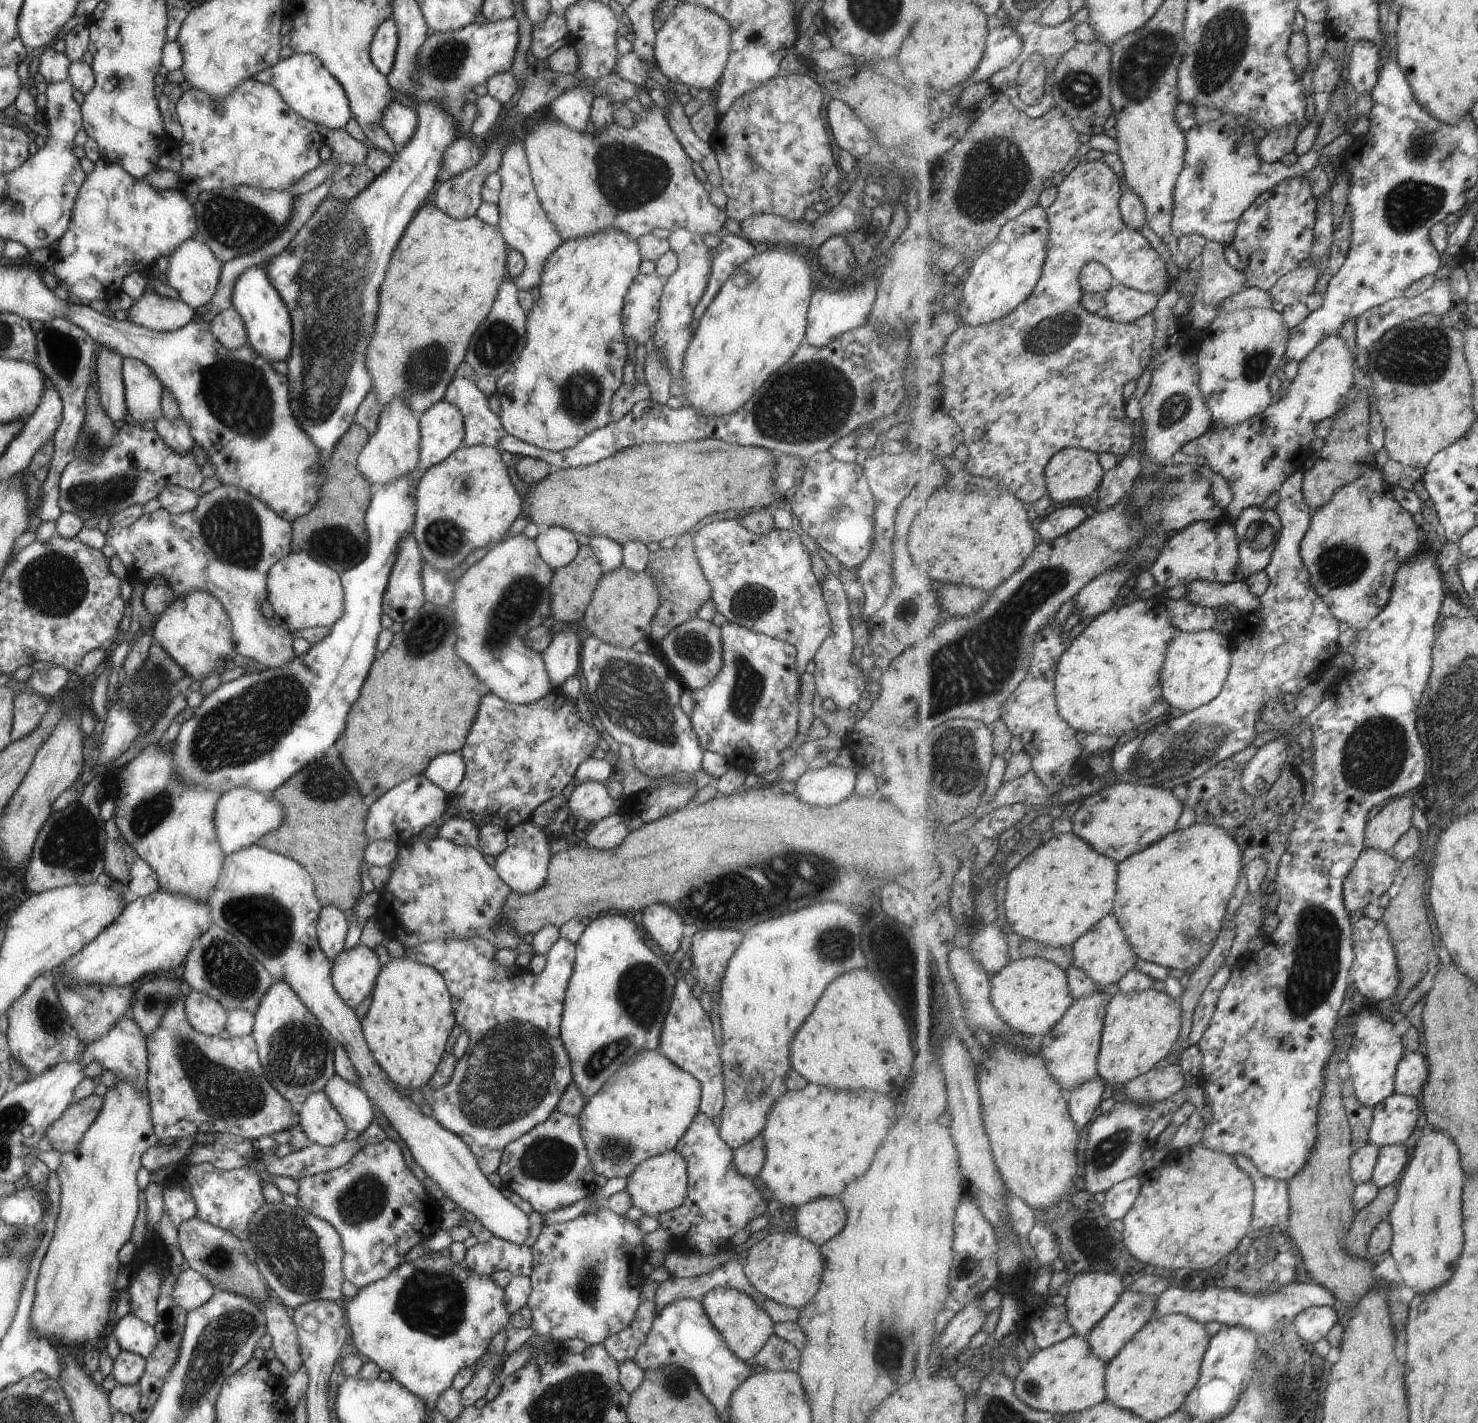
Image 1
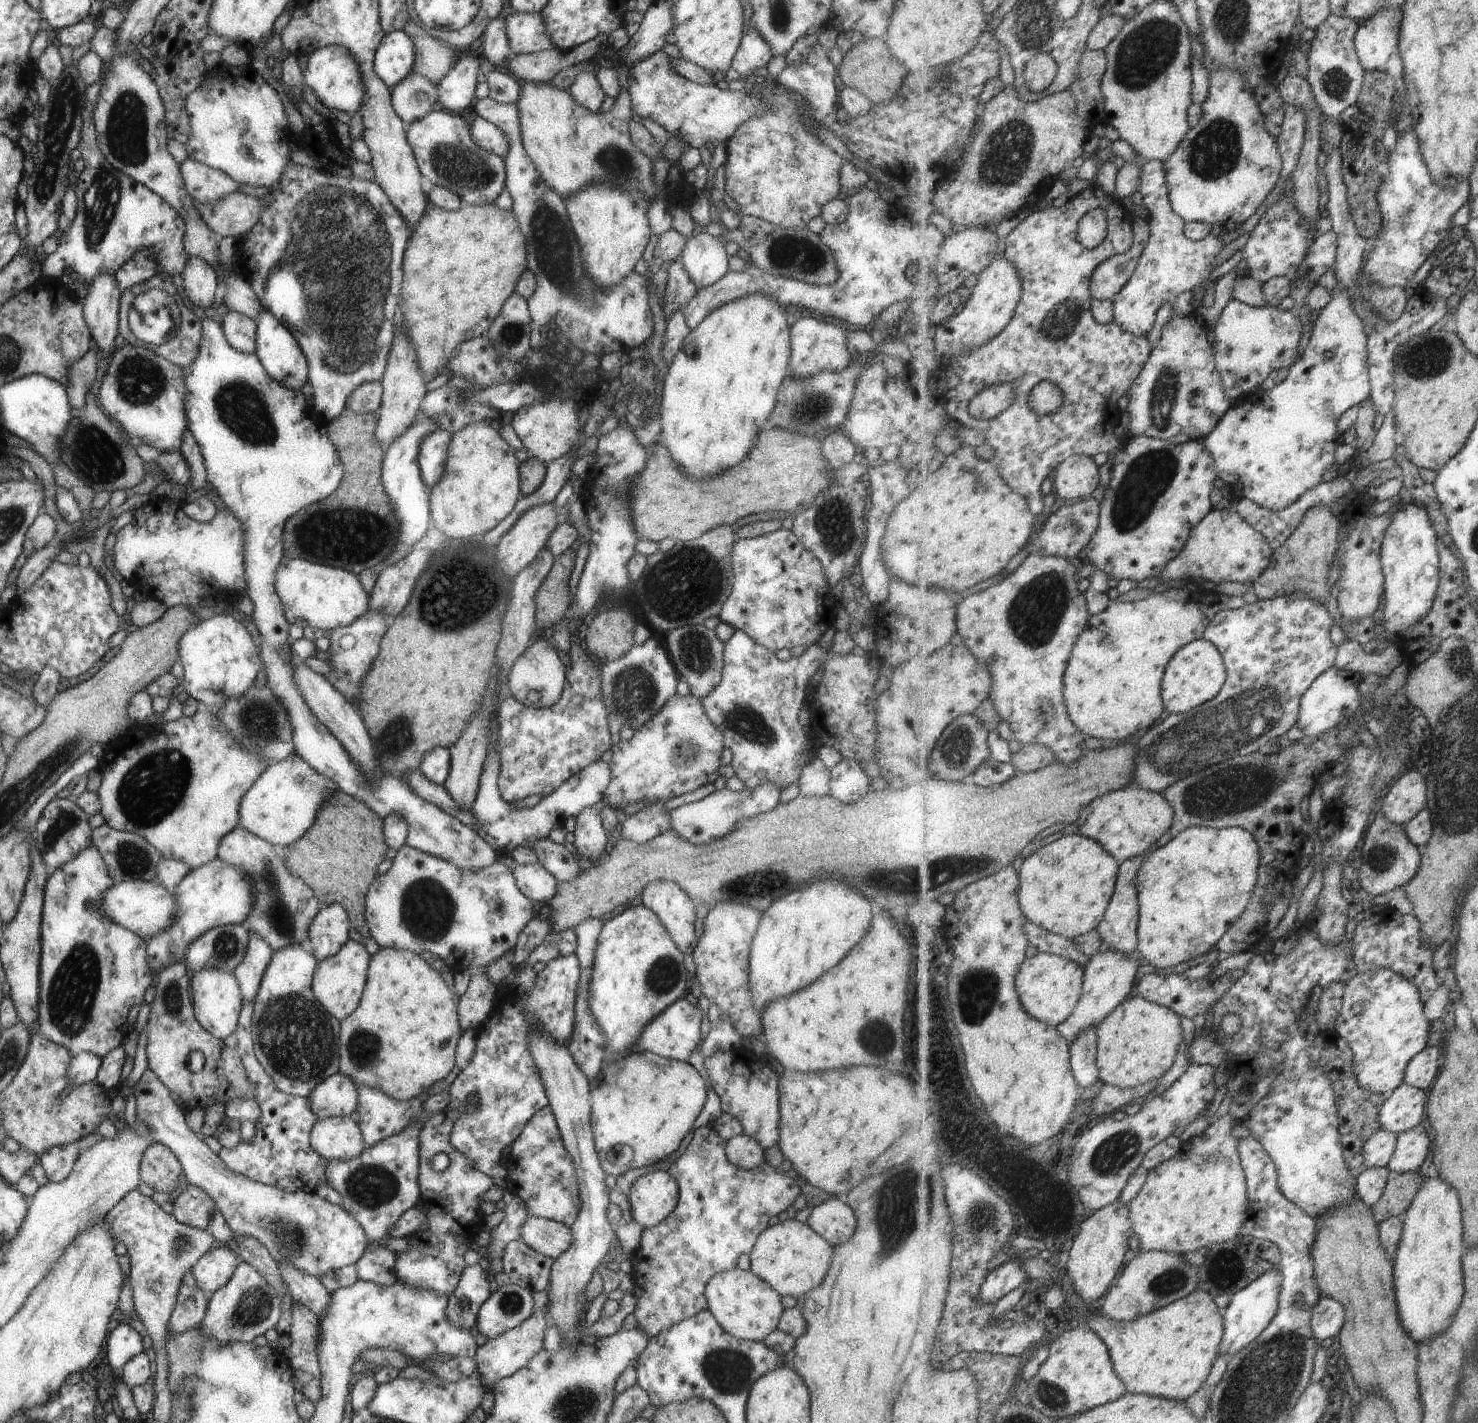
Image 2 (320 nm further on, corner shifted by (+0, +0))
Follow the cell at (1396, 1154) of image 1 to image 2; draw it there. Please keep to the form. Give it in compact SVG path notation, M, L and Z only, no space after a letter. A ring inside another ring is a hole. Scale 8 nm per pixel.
M1421 1124L1398 1135L1395 1154L1387 1167L1391 1172L1406 1173L1419 1170L1432 1150L1432 1133Z

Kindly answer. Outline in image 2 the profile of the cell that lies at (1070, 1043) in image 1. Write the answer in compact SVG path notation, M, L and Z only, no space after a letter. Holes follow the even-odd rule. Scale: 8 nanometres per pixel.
M1108 947L1090 957L1090 961L1085 967L1084 988L1080 1003L1077 1005L1076 1011L1058 1026L1060 1033L1068 1040L1069 1044L1079 1036L1082 1030L1089 1027L1097 1028L1102 1020L1105 1020L1124 1002L1125 998L1133 992L1139 965L1143 962L1142 957L1133 953L1122 953Z

